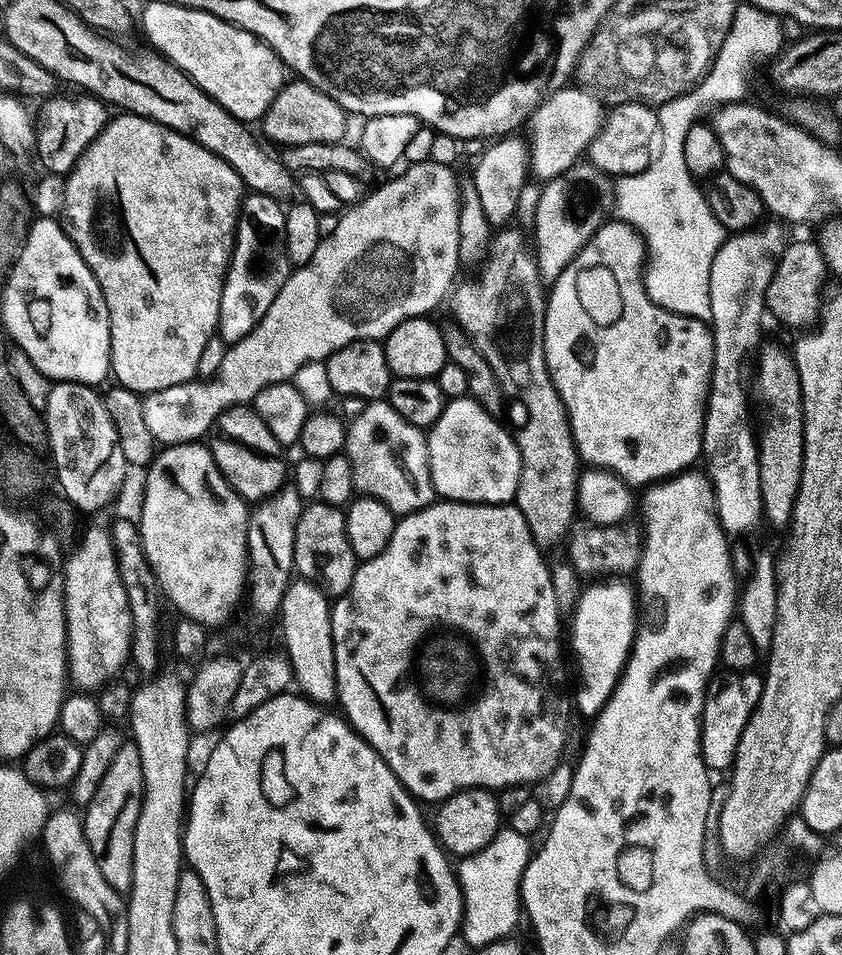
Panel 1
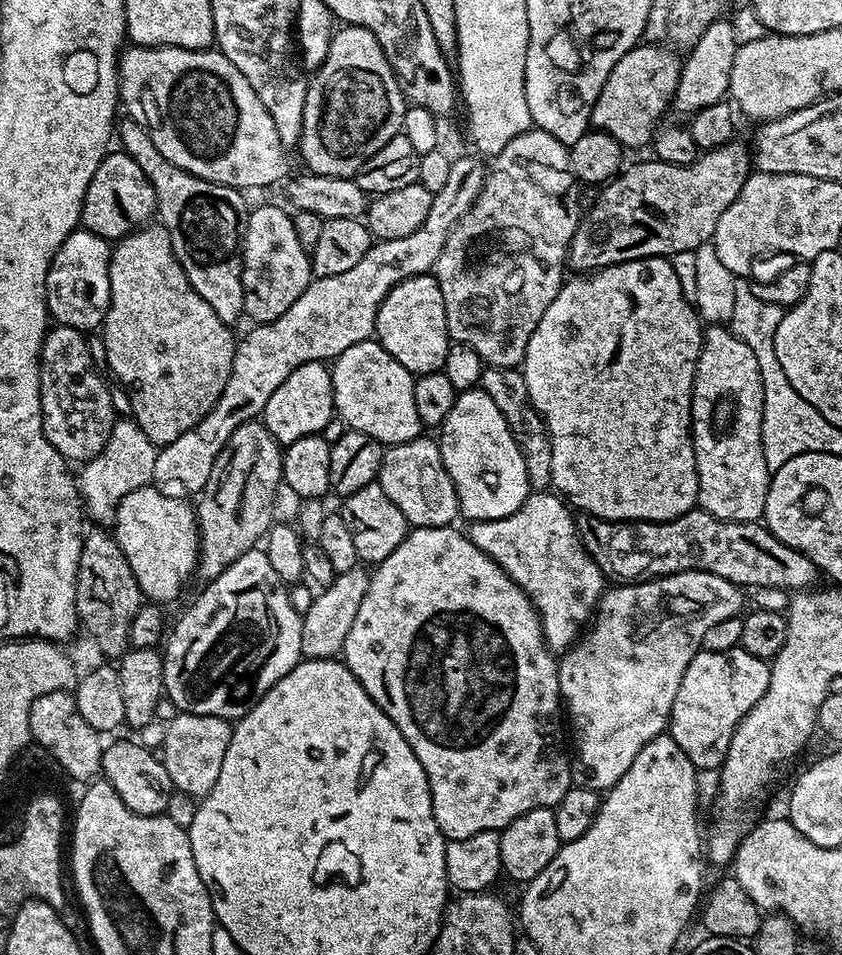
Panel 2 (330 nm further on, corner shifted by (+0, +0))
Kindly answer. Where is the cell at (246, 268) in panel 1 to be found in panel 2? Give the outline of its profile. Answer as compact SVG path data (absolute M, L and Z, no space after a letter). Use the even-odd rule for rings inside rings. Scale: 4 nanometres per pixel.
M256 208L249 214L248 220L246 216L246 219L242 224L242 263L240 265L240 281L244 287L244 310L249 317L251 315L253 316L253 321L267 322L279 318L279 316L281 316L286 310L290 310L290 306L300 297L302 290L306 290L306 286L311 280L313 280L313 278L312 261L310 259L309 249L304 248L302 242L298 242L298 234L294 234L292 216L289 215L289 213L284 213L280 208Z

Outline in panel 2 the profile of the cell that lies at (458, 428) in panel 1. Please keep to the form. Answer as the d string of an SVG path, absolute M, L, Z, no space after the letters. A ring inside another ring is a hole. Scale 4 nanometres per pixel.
M479 390L459 393L450 414L438 429L438 443L446 474L450 474L454 490L460 499L460 512L468 515L469 521L506 518L522 507L524 499L530 494L526 462L510 426L506 426L506 418L502 418L502 410L494 406L494 398Z

